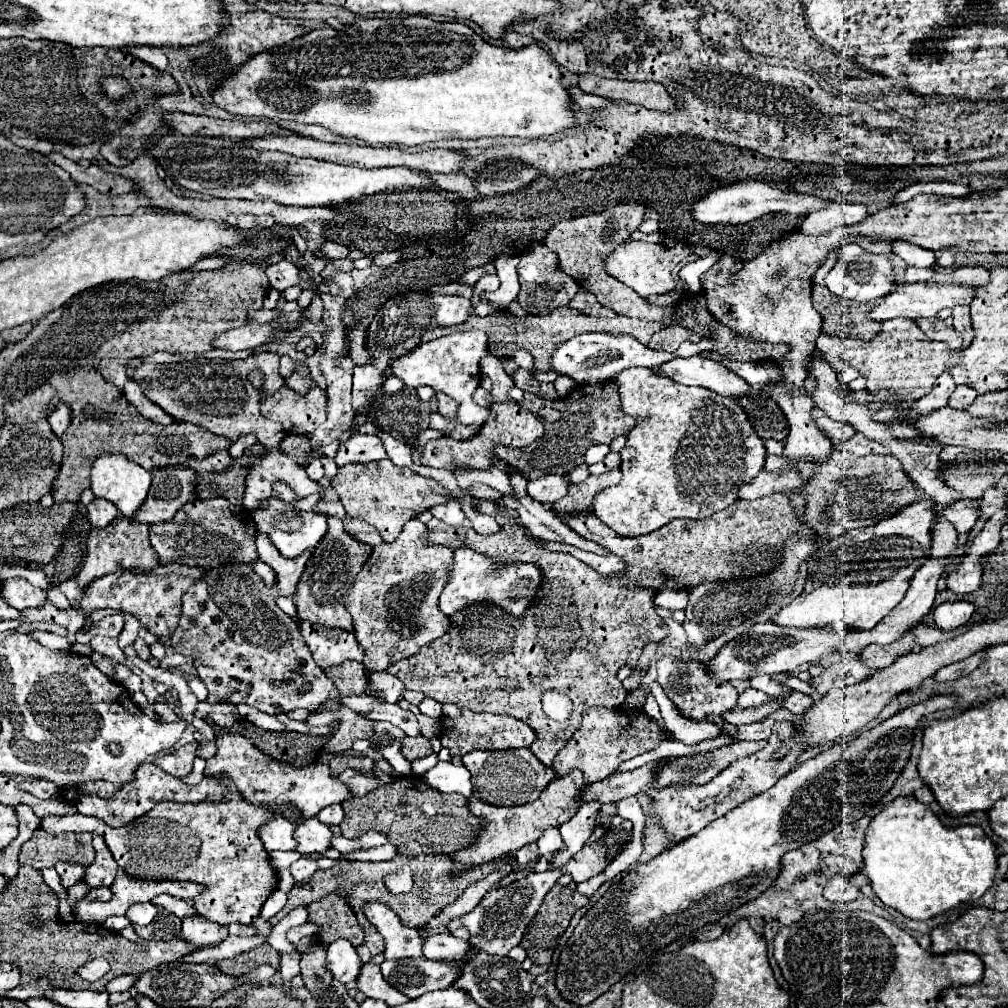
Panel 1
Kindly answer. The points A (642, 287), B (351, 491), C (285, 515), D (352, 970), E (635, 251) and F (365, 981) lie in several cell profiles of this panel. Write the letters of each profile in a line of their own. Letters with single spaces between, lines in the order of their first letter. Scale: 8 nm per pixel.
A E
B
C
D
F

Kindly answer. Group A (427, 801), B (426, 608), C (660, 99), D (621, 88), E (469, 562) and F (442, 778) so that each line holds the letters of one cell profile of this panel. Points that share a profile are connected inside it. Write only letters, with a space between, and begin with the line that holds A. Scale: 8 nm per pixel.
A
B
C D
E
F

